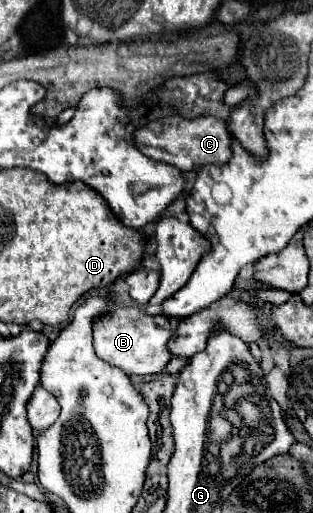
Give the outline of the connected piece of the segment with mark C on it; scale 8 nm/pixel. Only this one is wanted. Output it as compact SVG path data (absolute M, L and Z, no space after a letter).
M166 116L140 128L134 134L134 142L142 154L154 160L162 160L172 166L178 166L184 172L190 172L190 170L204 168L204 166L228 164L228 158L232 158L234 136L228 130L228 124L224 120L218 120L212 116L202 116L194 120L186 120L180 116Z

